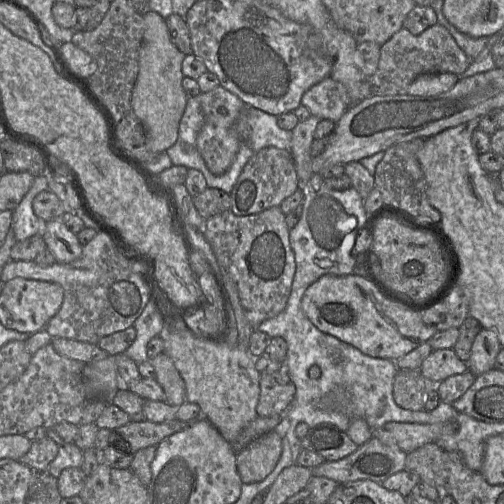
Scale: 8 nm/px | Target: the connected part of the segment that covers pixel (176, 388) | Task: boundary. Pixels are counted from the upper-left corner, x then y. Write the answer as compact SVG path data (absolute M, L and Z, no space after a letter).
M161 353L152 360L147 360L155 370L155 380L163 388L166 403L179 407L185 403L185 383L177 371L172 359L165 353Z

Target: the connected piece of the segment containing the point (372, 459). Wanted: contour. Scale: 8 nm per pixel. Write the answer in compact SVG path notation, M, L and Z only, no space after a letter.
M372 436L352 454L336 461L326 461L319 466L312 468L312 473L313 476L326 477L336 481L338 484L357 480L371 480L382 483L391 475L406 469L406 456L406 452L387 445Z

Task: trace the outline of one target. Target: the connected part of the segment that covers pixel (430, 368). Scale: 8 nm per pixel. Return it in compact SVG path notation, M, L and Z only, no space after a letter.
M447 348L433 350L423 361L419 371L429 383L439 384L446 378L467 370L467 363L458 358L453 348Z

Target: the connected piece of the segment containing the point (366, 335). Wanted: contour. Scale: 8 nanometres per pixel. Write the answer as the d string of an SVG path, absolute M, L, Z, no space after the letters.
M355 274L321 276L304 292L301 308L323 333L352 345L365 355L392 361L429 341L438 332L422 321L421 311L391 301L370 278Z

